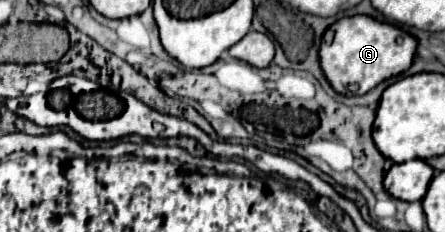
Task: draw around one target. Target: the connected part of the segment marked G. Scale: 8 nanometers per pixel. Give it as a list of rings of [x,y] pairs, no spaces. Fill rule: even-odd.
[[[352,16],[338,20],[332,28],[336,34],[332,44],[322,42],[320,64],[332,88],[340,94],[366,94],[372,88],[376,88],[382,80],[406,72],[414,62],[418,40],[408,32],[400,30],[398,26],[378,22],[370,16]],[[398,38],[402,38],[402,42],[398,42]]]

